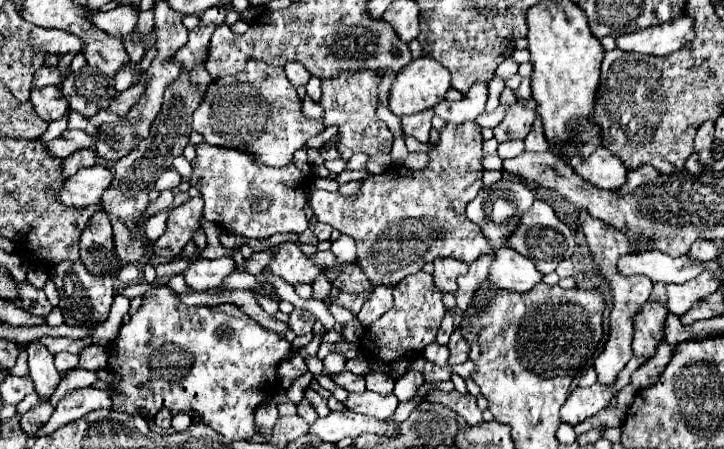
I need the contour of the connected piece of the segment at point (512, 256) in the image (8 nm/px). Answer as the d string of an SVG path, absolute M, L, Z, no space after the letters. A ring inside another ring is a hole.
M500 248L490 266L488 280L492 286L510 292L528 292L542 280L542 274L536 270L532 260L514 252L512 248Z

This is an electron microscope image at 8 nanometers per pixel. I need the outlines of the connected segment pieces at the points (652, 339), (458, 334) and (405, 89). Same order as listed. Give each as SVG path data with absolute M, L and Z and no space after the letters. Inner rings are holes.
M654 284L650 300L634 318L634 356L648 360L654 356L658 344L664 340L666 320L666 284Z
M454 330L454 334L450 336L448 342L448 350L450 350L450 358L448 364L462 364L468 360L468 342L462 338L462 330Z
M422 56L396 74L390 90L390 110L396 116L418 114L444 100L450 88L450 72L436 60Z

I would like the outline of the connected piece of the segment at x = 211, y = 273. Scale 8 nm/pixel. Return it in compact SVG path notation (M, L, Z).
M222 256L216 260L198 258L182 272L182 276L186 280L188 290L204 292L220 286L220 282L232 272L234 272L234 260L230 256Z

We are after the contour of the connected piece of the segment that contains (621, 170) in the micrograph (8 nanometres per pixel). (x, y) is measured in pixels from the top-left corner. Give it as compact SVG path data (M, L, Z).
M598 148L588 160L582 160L582 156L576 154L570 158L570 166L576 170L576 174L590 180L598 188L618 190L622 184L626 184L628 168L622 166L622 160L612 156L608 148Z

